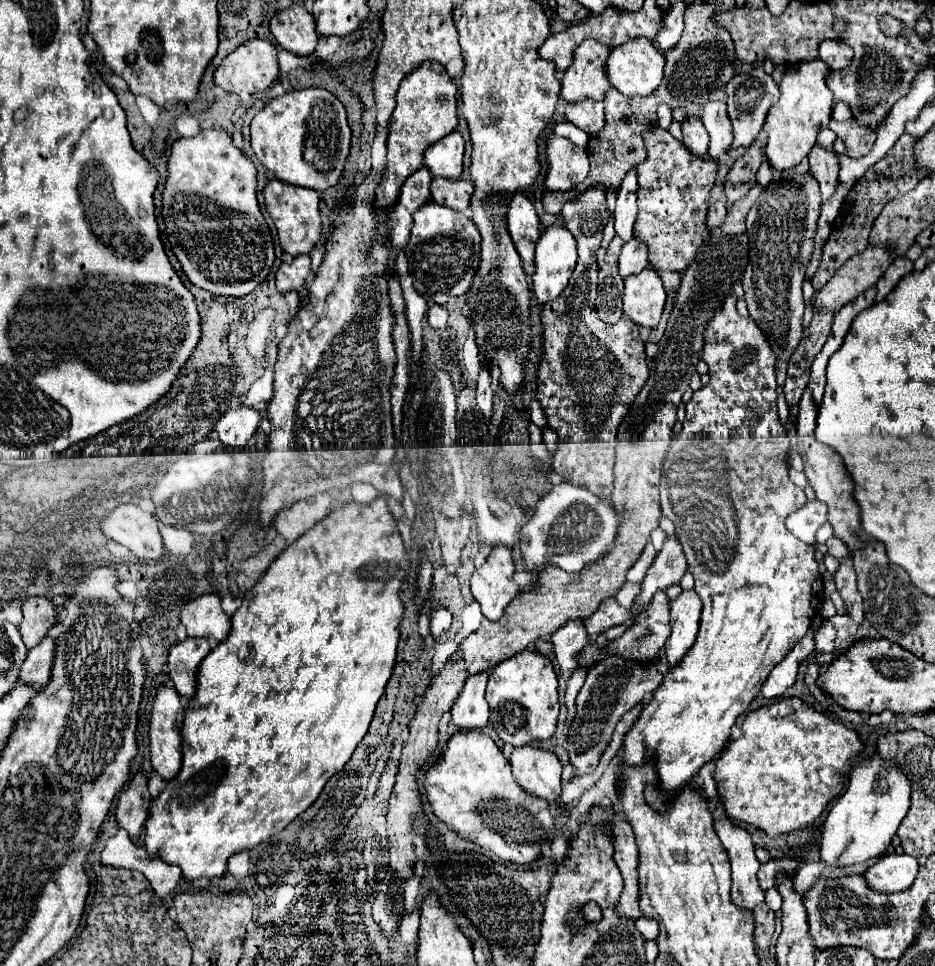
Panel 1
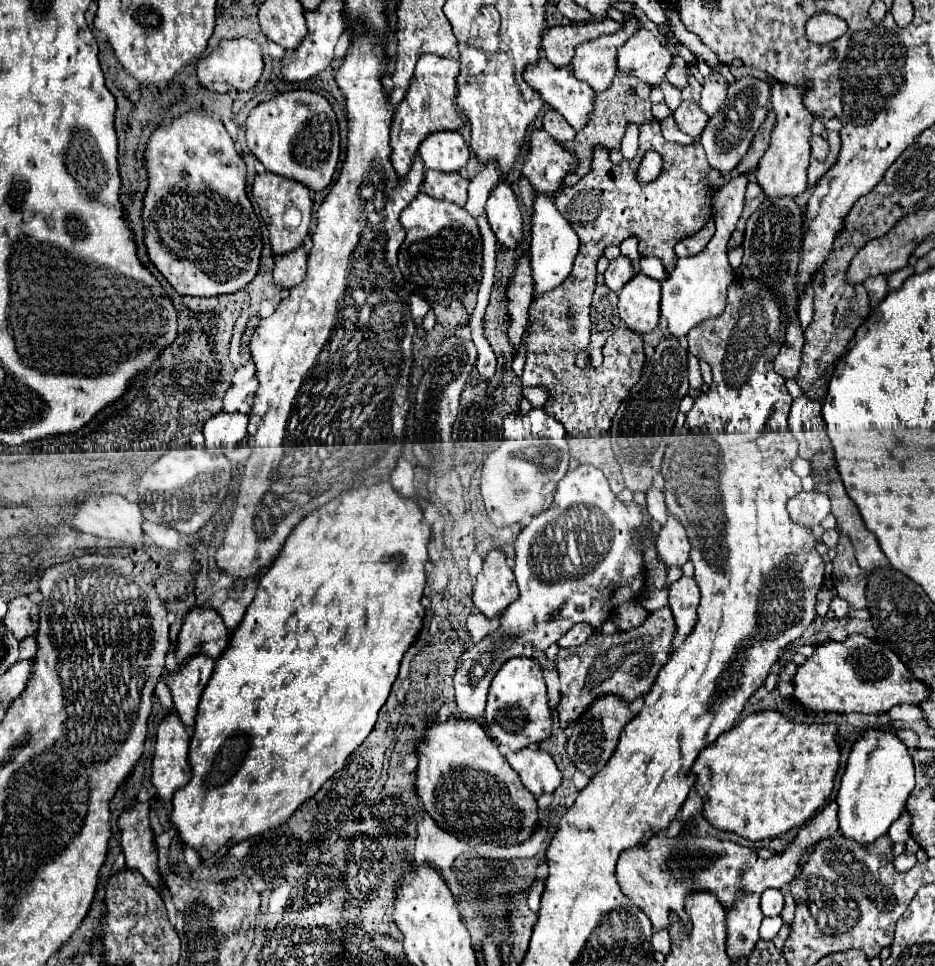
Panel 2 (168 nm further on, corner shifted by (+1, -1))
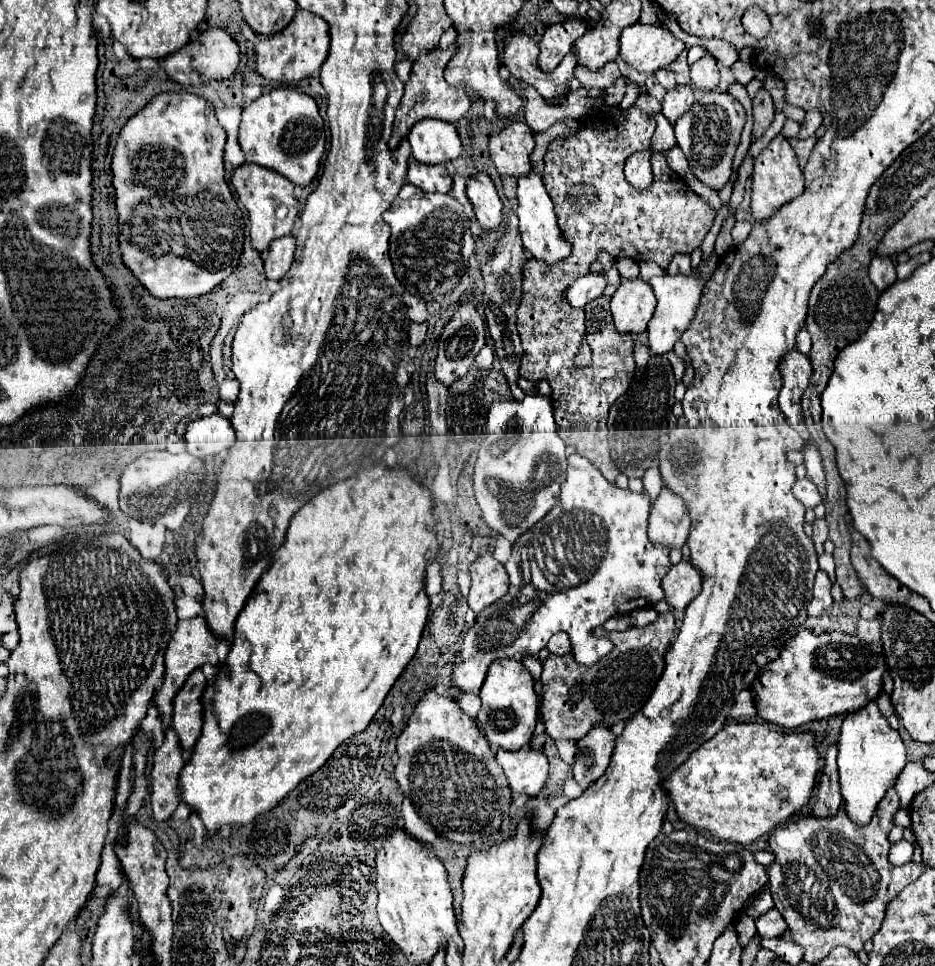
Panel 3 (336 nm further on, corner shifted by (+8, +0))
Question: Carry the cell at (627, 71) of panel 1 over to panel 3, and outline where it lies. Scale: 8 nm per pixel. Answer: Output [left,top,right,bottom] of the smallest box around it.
[619,22,685,76]

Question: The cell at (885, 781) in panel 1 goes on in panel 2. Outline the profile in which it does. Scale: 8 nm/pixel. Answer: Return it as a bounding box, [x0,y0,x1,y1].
[836,731,914,843]

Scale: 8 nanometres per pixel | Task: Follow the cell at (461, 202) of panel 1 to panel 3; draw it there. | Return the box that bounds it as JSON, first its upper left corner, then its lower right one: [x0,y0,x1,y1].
[407,162,453,194]

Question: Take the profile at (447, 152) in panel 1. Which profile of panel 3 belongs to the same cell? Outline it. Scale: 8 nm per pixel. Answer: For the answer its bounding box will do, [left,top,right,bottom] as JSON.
[407,120,461,164]

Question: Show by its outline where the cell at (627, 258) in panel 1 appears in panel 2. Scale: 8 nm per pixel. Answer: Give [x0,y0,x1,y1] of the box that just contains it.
[604,255,632,293]

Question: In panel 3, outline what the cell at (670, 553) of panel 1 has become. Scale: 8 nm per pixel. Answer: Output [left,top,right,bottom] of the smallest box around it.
[649,488,689,548]

